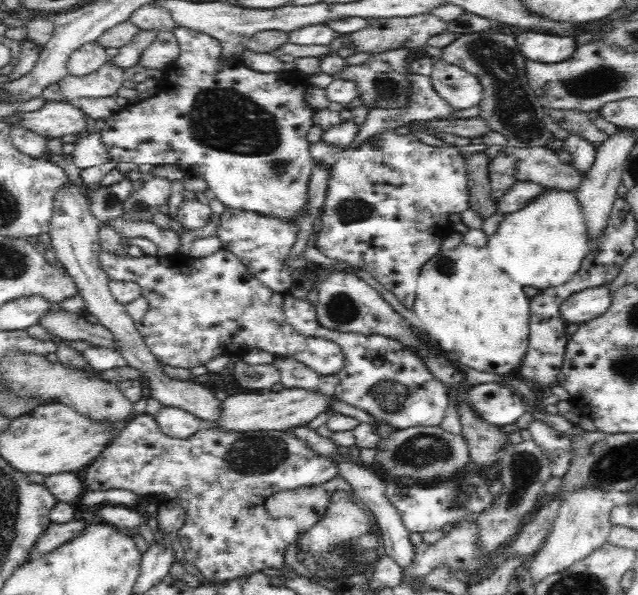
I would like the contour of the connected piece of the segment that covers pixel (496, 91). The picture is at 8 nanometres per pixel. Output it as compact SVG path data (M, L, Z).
M491 28L479 33L460 35L441 48L437 59L463 68L477 78L482 91L482 100L478 105L479 117L487 122L493 132L504 135L509 146L545 146L551 139L552 133L543 124L543 115L547 110L527 81L527 61L516 46L515 35L496 33Z

